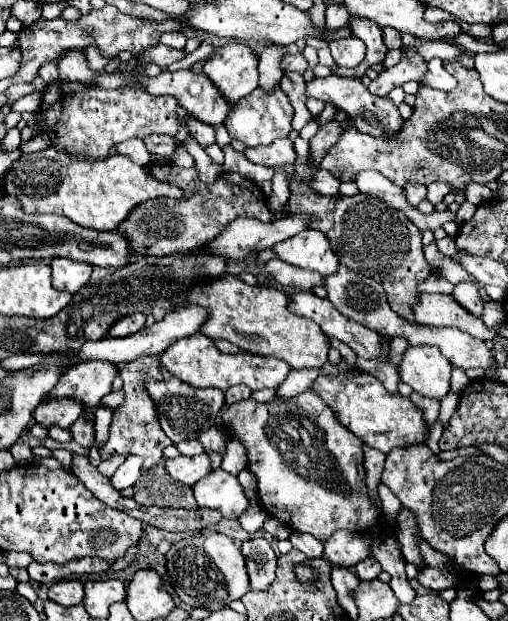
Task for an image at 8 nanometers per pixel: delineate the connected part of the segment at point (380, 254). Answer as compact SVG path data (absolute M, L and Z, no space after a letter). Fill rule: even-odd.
M292 179L290 191L292 195L288 199L288 205L292 209L292 215L316 215L312 229L318 229L328 237L340 263L382 283L390 307L398 315L412 319L412 311L408 311L408 307L412 307L412 299L416 299L420 293L416 285L432 273L422 253L422 233L414 227L414 223L402 211L368 195L322 197L308 187L308 181L296 179Z

